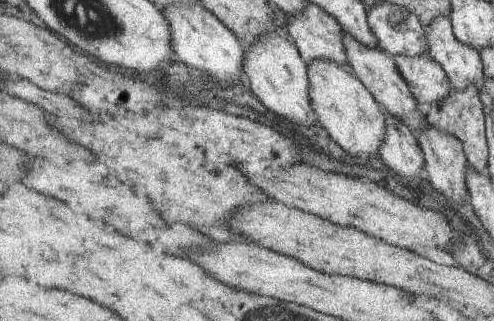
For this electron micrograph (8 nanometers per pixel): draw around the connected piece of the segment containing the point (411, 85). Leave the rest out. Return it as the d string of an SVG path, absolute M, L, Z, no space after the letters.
M427 54L395 55L393 60L417 103L437 104L447 96L451 87L448 75L445 74L444 67L439 66Z

